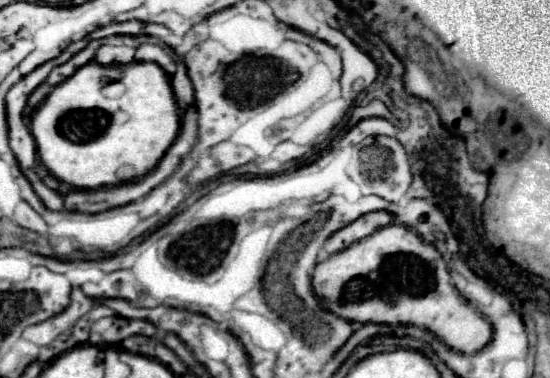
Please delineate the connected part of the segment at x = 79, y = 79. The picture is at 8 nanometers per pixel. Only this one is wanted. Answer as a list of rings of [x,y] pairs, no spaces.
[[[88,62],[84,68],[78,68],[64,84],[52,88],[42,106],[38,106],[30,120],[30,132],[36,140],[36,148],[42,164],[48,172],[60,182],[70,184],[72,188],[98,188],[98,186],[116,186],[120,182],[130,182],[148,174],[168,150],[168,144],[176,138],[180,130],[178,106],[168,82],[168,74],[158,64],[126,64],[120,72],[124,74],[124,92],[118,98],[108,98],[104,94],[102,78],[110,72],[108,66],[98,62]]]

